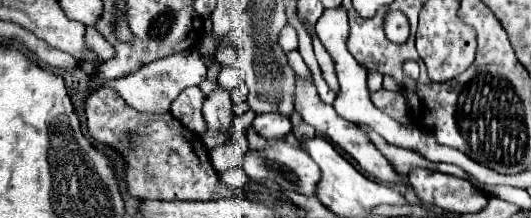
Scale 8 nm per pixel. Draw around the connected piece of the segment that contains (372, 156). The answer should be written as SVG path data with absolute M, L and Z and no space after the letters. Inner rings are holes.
M299 76L295 78L293 104L295 104L295 112L297 112L307 124L311 124L319 134L327 136L333 144L337 144L337 146L343 148L349 156L353 156L353 158L357 160L357 164L361 166L361 170L365 170L367 174L371 174L373 178L377 178L377 180L381 180L381 182L397 182L397 180L399 180L399 174L393 170L393 166L387 162L387 158L375 148L375 144L369 140L369 136L367 136L365 132L361 132L353 122L343 120L343 118L333 110L333 106L327 106L327 104L319 98L319 94L317 94L317 90L315 90L315 86L313 86L313 82L311 82L309 78L299 78Z

